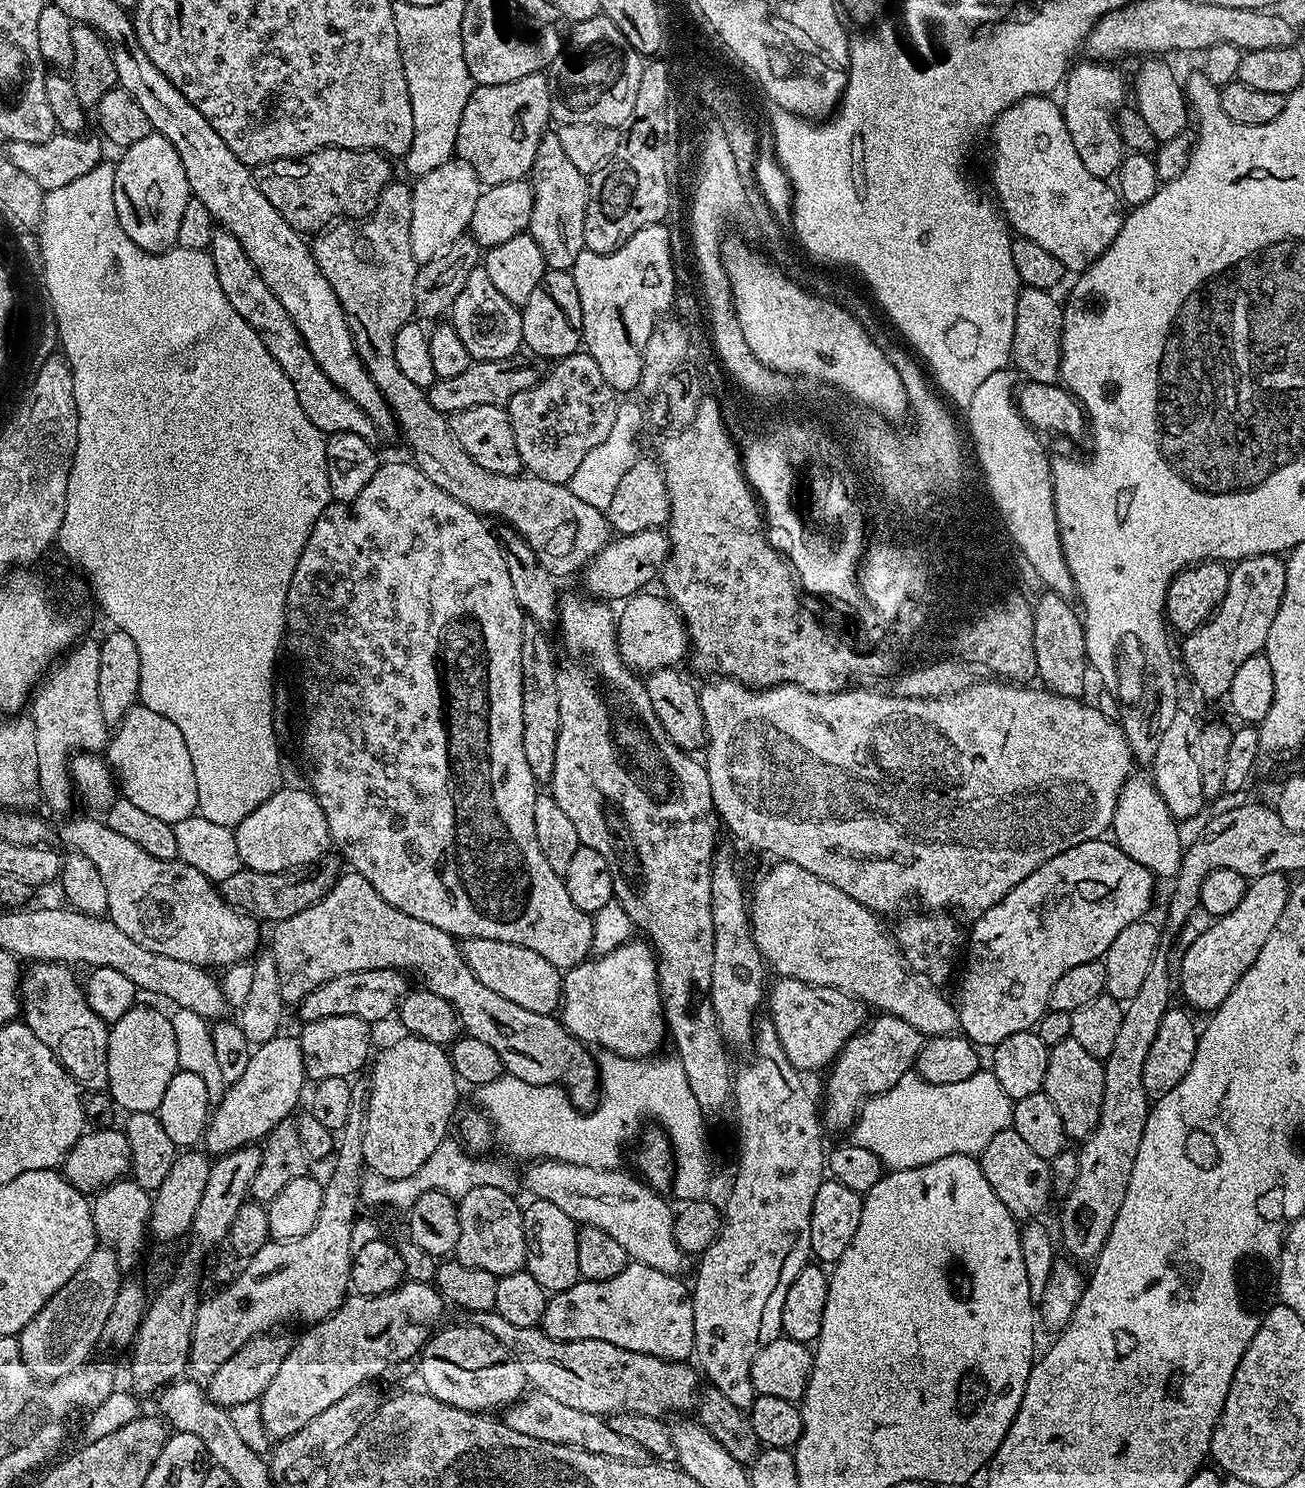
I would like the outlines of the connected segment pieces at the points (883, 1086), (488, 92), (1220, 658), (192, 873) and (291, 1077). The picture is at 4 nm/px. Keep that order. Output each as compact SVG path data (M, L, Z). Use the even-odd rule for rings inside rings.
M880 1014L877 1020L869 1019L866 1027L850 1037L844 1050L831 1065L828 1085L822 1096L822 1124L825 1129L840 1132L851 1129L867 1100L890 1090L907 1072L913 1071L925 1037L910 1022L897 1016Z
M535 72L526 78L518 78L514 82L481 84L473 87L470 98L466 102L466 110L462 110L462 122L458 122L455 155L473 168L481 185L491 186L502 182L523 180L531 173L538 154L538 146L542 142L544 133L550 128L551 93L548 77L544 72Z
M1279 555L1251 556L1235 561L1228 574L1226 594L1220 607L1198 630L1183 637L1184 645L1178 648L1178 656L1184 659L1184 668L1192 684L1208 700L1227 697L1230 682L1238 674L1238 666L1246 658L1259 656L1270 634L1270 622L1282 606L1282 594L1286 590L1286 563Z
M80 816L72 820L64 828L64 840L77 856L90 858L102 874L102 886L106 886L107 919L122 930L122 934L134 938L138 946L146 946L146 950L154 950L154 954L166 954L166 958L178 958L181 962L190 962L199 968L217 970L223 964L236 964L239 960L255 957L260 947L260 928L256 917L239 912L220 897L219 887L207 880L194 866L182 859L163 860L154 858L154 854L146 854L130 838L125 838L114 830L110 830L103 819L90 820Z
M278 1034L257 1045L245 1073L225 1089L223 1098L217 1103L209 1119L208 1127L204 1129L202 1144L213 1157L259 1145L278 1122L293 1115L292 1110L297 1106L302 1088L306 1085L306 1077L299 1039L293 1035L284 1035Z

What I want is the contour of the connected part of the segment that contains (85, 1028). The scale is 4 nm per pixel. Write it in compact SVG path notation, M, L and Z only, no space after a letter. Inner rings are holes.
M50 960L32 962L23 969L20 977L20 1002L22 1005L22 1020L28 1025L46 1046L56 1053L67 1072L81 1089L89 1088L92 1092L103 1093L108 1087L108 1029L109 1025L94 1010L90 1010L88 1000L84 997L84 989L78 983L71 967Z

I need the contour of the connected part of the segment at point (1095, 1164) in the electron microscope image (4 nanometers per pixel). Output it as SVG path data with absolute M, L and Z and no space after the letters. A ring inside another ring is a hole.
M1158 954L1154 962L1150 962L1150 970L1146 970L1146 978L1142 986L1138 986L1138 994L1134 994L1134 998L1123 1005L1124 1017L1122 1026L1118 1026L1114 1050L1103 1057L1104 1097L1100 1107L1100 1121L1087 1140L1079 1145L1076 1178L1067 1189L1068 1197L1065 1198L1064 1209L1060 1212L1058 1240L1063 1251L1065 1248L1069 1252L1065 1253L1073 1261L1095 1261L1114 1226L1114 1218L1118 1218L1118 1210L1122 1210L1122 1198L1126 1198L1126 1186L1130 1186L1130 1170L1134 1170L1134 1158L1138 1158L1138 1145L1142 1143L1142 1130L1146 1130L1150 1111L1150 1097L1142 1082L1142 1066L1146 1064L1146 1054L1150 1054L1150 1046L1154 1046L1154 1038L1158 1038L1158 1026L1162 1026L1162 1018L1173 1003L1172 992L1174 996L1173 973L1172 976L1168 973L1168 960L1164 954Z

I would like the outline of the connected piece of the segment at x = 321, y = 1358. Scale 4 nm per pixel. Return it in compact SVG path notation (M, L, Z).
M408 1280L399 1284L393 1292L381 1296L349 1295L336 1312L311 1325L305 1331L308 1333L293 1343L290 1354L286 1354L286 1359L278 1369L278 1374L274 1374L270 1386L266 1386L266 1390L261 1394L258 1403L262 1414L262 1426L267 1430L269 1437L282 1441L290 1434L298 1434L298 1430L302 1430L306 1422L311 1422L316 1415L322 1414L322 1410L334 1406L338 1398L346 1398L350 1390L375 1381L375 1376L382 1375L391 1364L396 1364L399 1360L408 1360L411 1356L413 1359L428 1343L434 1329L441 1323L440 1315L444 1311L445 1302L431 1283L423 1284Z

